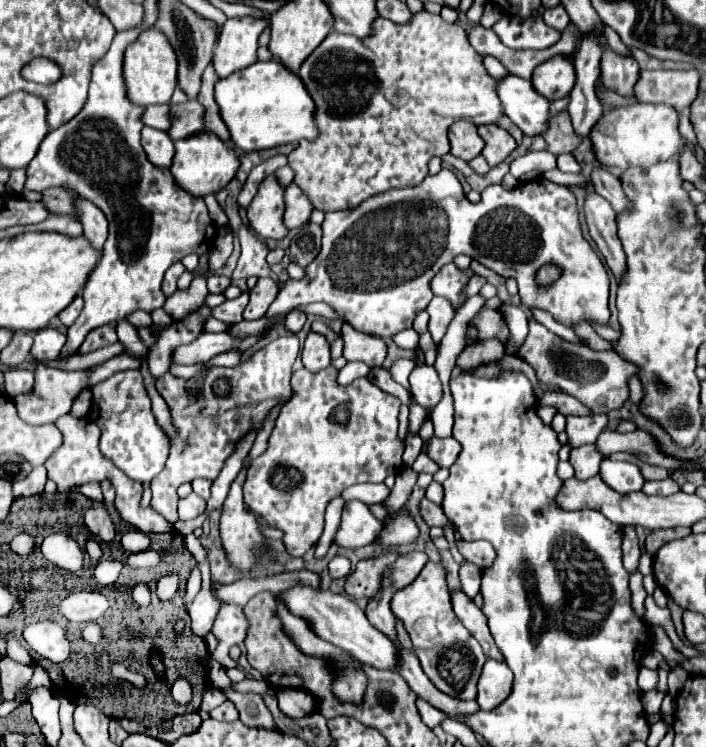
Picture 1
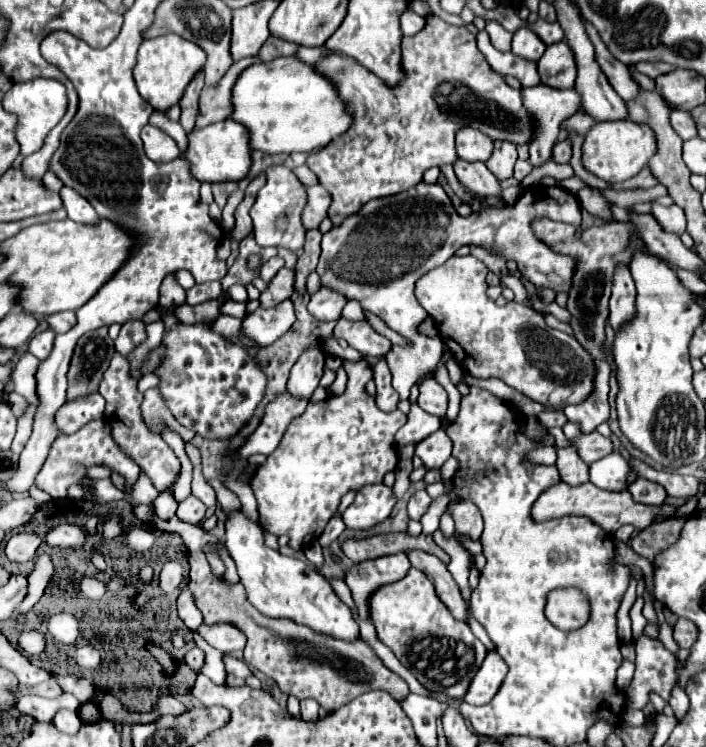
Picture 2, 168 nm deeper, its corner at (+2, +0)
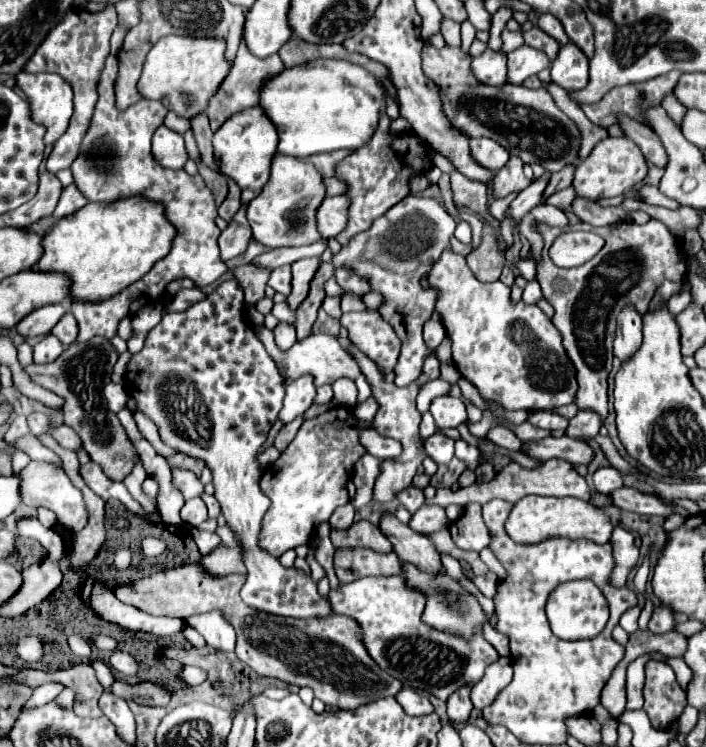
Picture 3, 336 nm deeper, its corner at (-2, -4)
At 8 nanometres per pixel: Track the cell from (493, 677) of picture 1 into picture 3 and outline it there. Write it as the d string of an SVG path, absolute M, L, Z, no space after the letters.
M501 656L497 662L489 664L485 676L471 688L471 702L477 710L491 706L499 692L513 680L513 662L509 656Z

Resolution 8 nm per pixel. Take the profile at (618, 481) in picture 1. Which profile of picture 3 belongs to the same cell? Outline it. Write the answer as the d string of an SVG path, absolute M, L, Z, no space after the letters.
M607 466L607 468L599 468L593 474L593 486L597 492L601 494L611 494L613 490L619 490L623 486L623 476L617 468Z

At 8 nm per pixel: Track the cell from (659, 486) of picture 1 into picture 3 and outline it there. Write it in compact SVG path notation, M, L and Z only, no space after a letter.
M629 486L615 490L613 500L615 500L615 506L619 506L621 510L629 510L637 514L647 514L647 516L669 516L671 514L671 510L663 506L653 494L645 494Z

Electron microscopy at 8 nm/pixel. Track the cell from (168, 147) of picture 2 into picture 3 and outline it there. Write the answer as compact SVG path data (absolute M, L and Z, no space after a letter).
M159 126L153 134L153 156L163 168L173 170L183 168L189 158L183 144L183 136L165 126Z

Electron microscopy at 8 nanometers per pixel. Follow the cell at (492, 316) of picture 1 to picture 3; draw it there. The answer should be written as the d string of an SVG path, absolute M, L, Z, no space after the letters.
M445 250L439 262L429 272L429 288L439 290L435 312L441 316L441 322L451 336L453 342L453 362L463 378L467 378L473 386L477 386L479 394L487 400L495 400L499 404L521 404L521 406L505 406L507 410L537 410L539 406L565 406L575 402L577 394L577 370L563 348L561 332L553 326L553 322L537 308L527 306L523 302L509 302L509 288L505 284L479 282L469 270L463 256Z

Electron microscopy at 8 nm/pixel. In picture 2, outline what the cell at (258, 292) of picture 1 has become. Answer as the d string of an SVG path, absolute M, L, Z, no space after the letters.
M283 266L283 270L277 272L277 276L267 286L267 290L261 294L259 298L261 306L271 308L283 300L289 300L293 296L293 284L295 284L295 270L289 270L287 266Z

